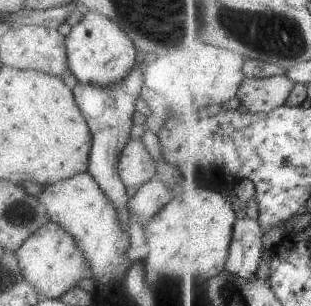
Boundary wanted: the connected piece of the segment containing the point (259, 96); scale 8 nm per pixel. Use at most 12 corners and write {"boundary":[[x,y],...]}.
{"boundary":[[287,76],[246,77],[237,98],[251,113],[286,103]]}

